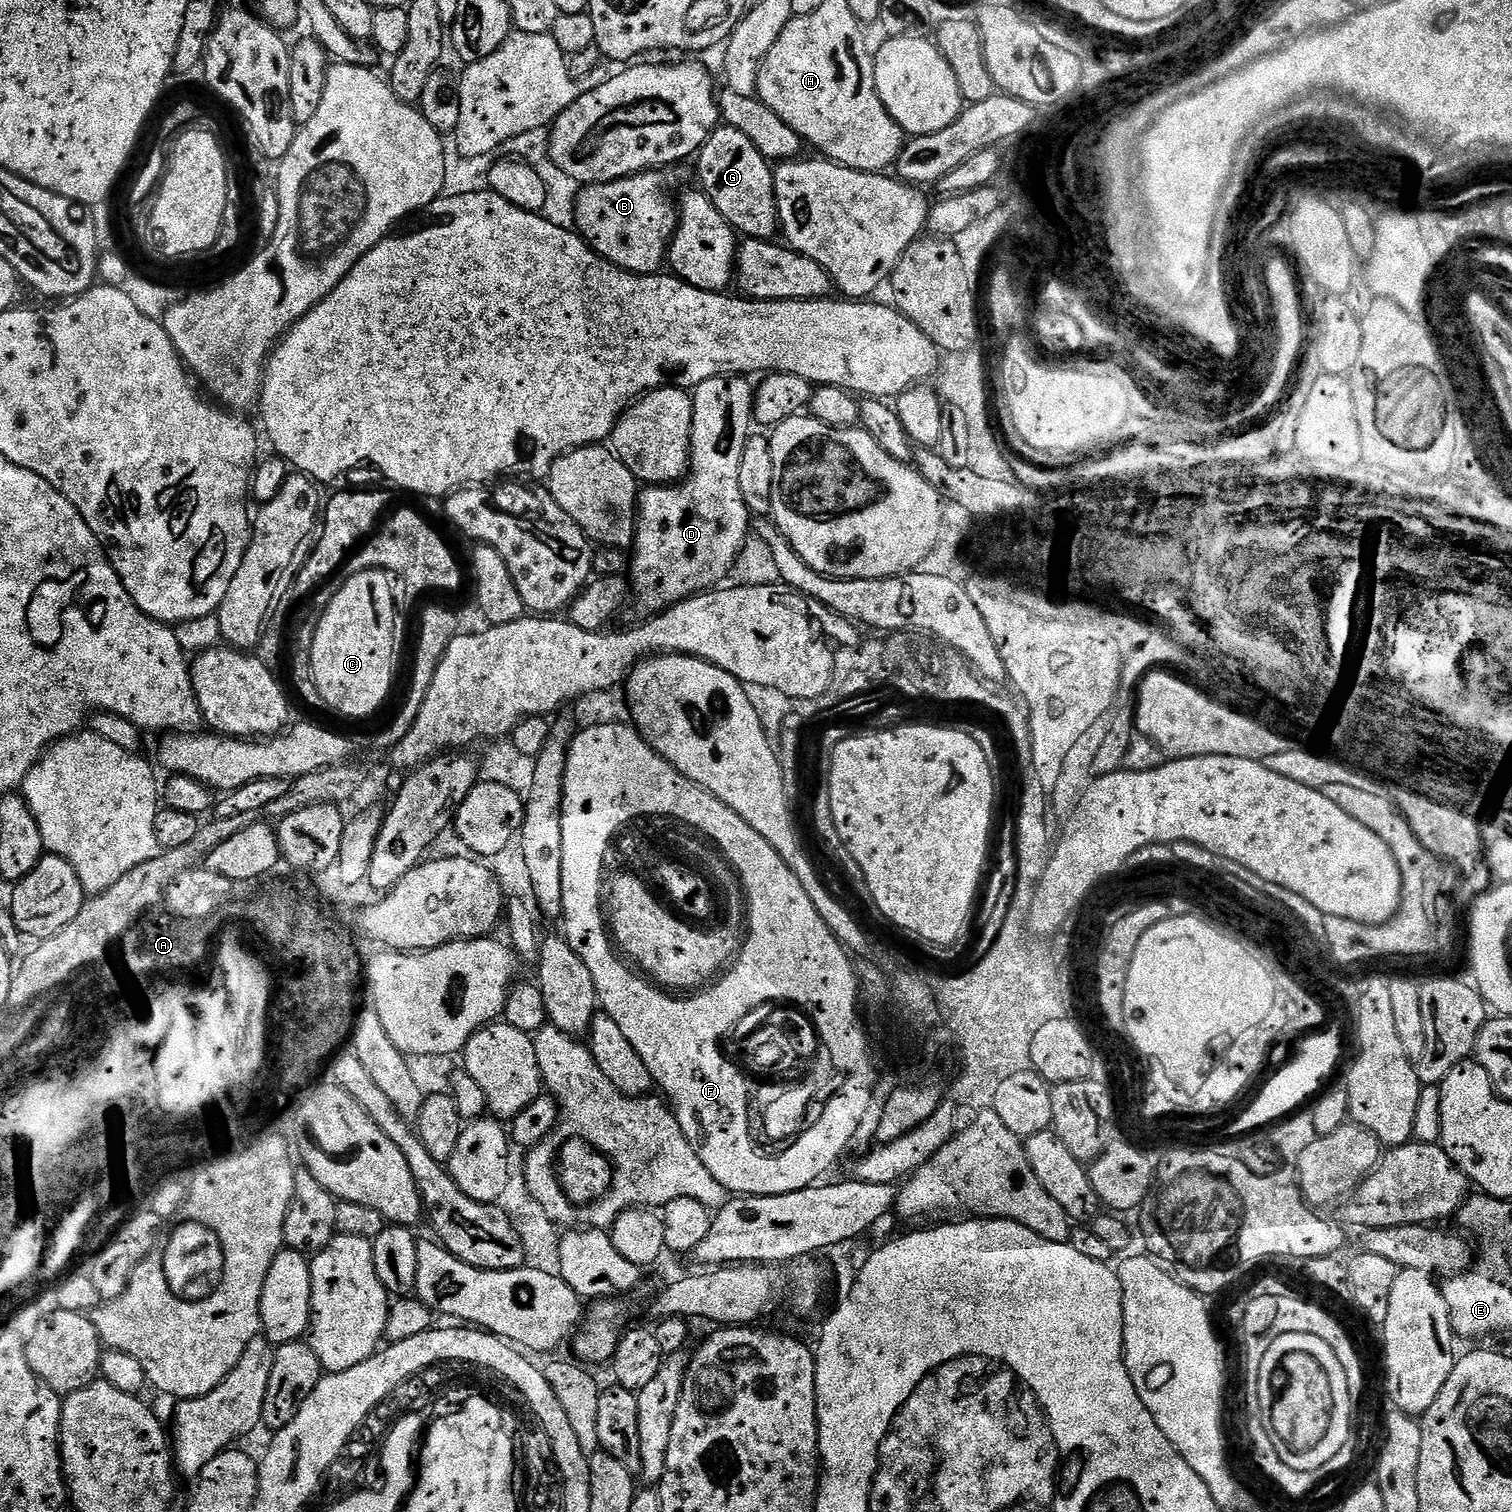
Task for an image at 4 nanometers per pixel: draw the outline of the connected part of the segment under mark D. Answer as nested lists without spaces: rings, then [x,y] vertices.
[[[719,376],[696,385],[691,393],[693,428],[687,475],[677,483],[648,486],[639,493],[636,537],[630,549],[630,592],[633,597],[636,595],[637,602],[648,614],[659,614],[680,600],[719,585],[749,538],[750,513],[746,502],[742,502],[738,466],[742,466],[742,450],[754,428],[754,384],[750,381],[748,376]]]

